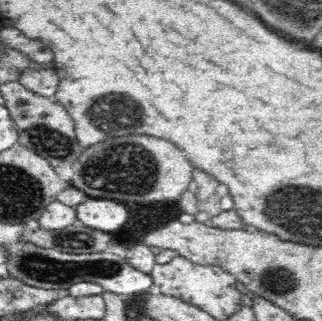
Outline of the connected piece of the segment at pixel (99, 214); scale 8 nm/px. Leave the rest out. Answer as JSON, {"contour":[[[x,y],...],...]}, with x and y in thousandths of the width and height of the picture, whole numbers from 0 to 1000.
{"contour":[[[273,614],[267,629],[233,648],[239,685],[261,704],[357,729],[354,717],[379,710],[404,673],[404,654],[385,632],[348,623]]]}

